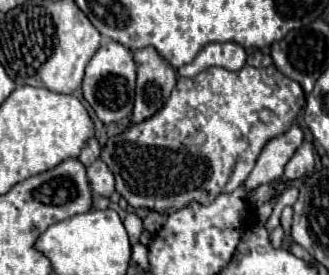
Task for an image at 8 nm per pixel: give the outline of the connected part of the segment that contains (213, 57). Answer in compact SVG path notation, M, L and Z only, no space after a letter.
M207 43L199 55L189 63L177 69L181 77L195 77L201 69L223 67L223 69L241 69L247 61L247 53L239 43Z

